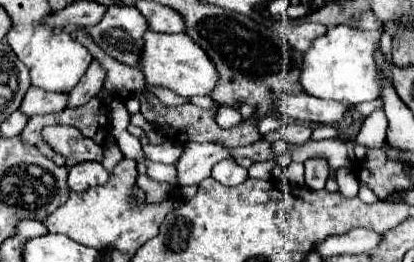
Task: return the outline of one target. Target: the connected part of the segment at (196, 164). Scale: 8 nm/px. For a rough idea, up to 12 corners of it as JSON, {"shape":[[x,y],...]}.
{"shape":[[221,141],[189,143],[177,161],[179,185],[199,185],[229,159]]}

